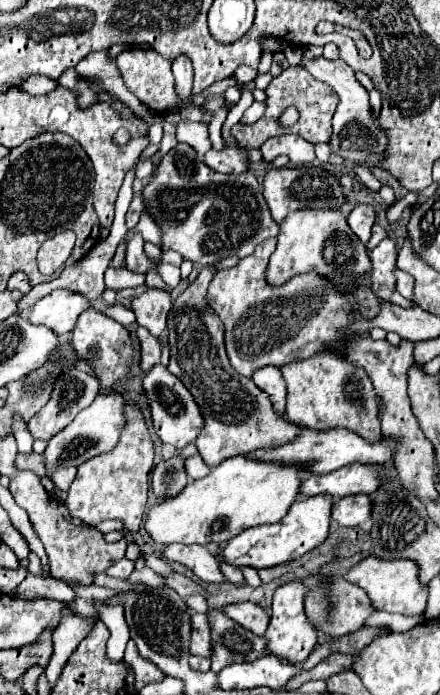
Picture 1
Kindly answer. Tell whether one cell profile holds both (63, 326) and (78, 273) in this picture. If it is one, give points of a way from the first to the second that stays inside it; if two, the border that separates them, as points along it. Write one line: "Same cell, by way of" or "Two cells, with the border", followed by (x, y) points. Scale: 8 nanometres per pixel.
Two cells, with the border (27, 312), (40, 298), (51, 294), (57, 289), (80, 292), (81, 295), (93, 301)

